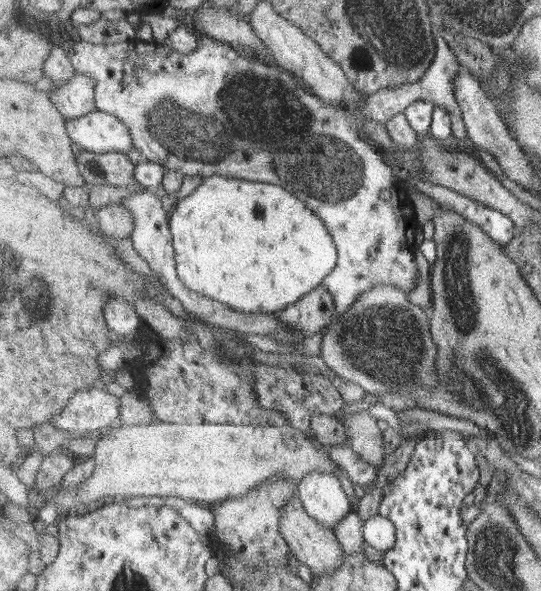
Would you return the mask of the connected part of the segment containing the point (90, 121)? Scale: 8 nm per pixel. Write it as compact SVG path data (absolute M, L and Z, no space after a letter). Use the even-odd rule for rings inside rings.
M97 109L76 119L69 118L67 132L74 143L92 153L127 154L136 149L127 125L111 113Z

